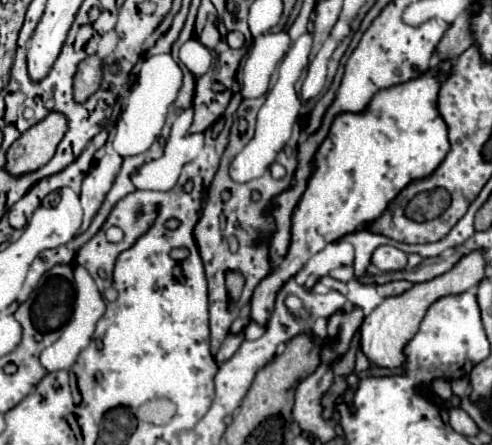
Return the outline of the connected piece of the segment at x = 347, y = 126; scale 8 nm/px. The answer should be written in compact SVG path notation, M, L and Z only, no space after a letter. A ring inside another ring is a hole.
M444 61L418 79L382 89L372 97L366 113L336 115L326 139L314 155L314 169L306 191L294 207L288 253L282 263L260 281L252 295L252 321L268 323L278 291L308 263L310 257L328 243L376 221L404 187L432 175L444 161L450 151L448 125L438 113L436 97L440 81L448 71L450 63Z

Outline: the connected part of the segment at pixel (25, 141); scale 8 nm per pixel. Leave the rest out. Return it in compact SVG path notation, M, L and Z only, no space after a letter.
M50 113L46 119L30 127L22 137L18 137L6 151L4 169L12 177L32 173L46 165L66 133L66 119L60 113Z

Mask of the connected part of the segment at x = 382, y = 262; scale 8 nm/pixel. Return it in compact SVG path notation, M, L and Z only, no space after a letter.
M382 245L374 251L372 255L372 265L380 271L398 271L406 269L406 253L392 247L392 245Z

